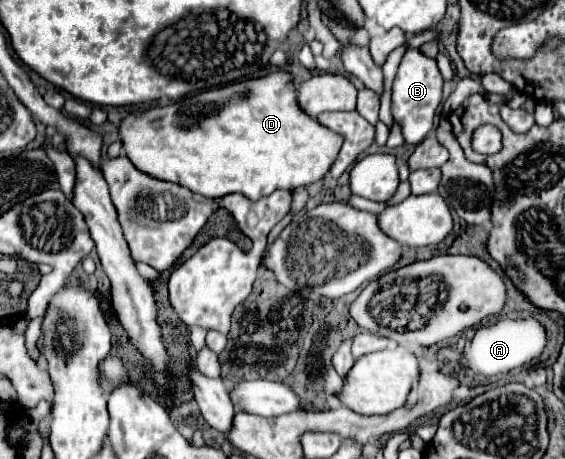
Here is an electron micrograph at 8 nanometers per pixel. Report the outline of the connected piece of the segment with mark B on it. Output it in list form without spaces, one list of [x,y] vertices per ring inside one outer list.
[[[408,49],[398,67],[394,85],[392,85],[392,115],[394,121],[402,127],[404,141],[418,145],[434,125],[434,115],[442,99],[442,75],[436,67],[436,61],[422,55],[418,49]]]

